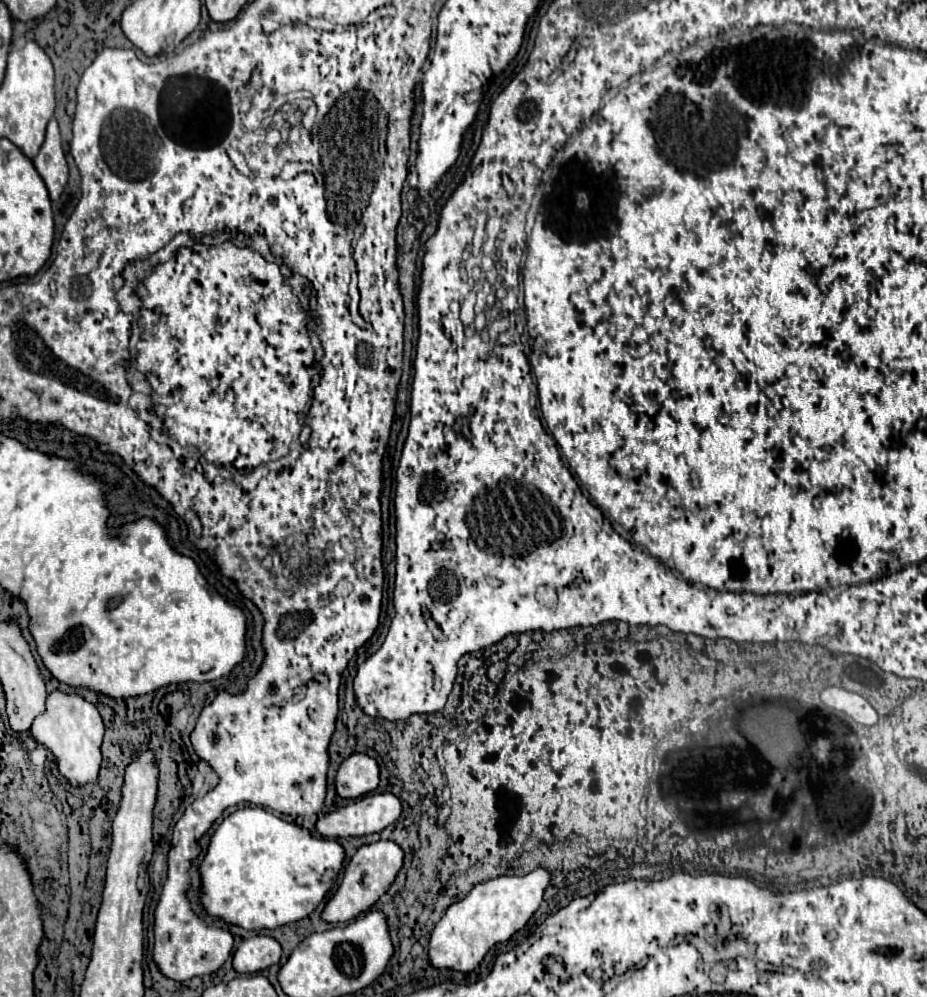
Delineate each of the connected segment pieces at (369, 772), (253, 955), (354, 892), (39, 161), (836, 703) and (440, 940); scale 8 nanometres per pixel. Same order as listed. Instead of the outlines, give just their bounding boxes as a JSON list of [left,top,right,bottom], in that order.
[[336,753,378,799],[232,935,280,973],[322,839,404,923],[32,119,68,201],[822,687,878,725],[428,867,548,973]]

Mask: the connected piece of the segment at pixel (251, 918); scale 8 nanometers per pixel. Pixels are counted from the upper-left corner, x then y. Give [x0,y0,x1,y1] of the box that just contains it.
[200,807,344,931]

